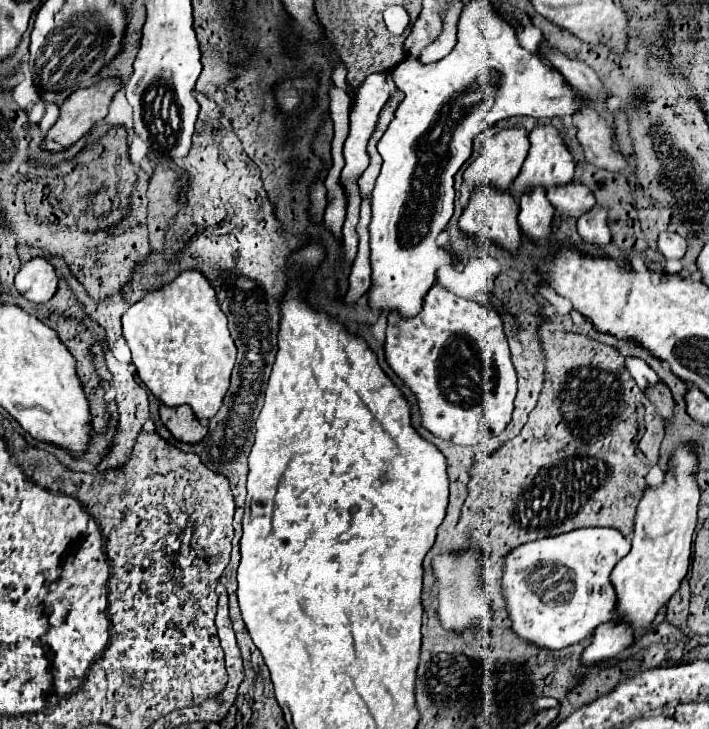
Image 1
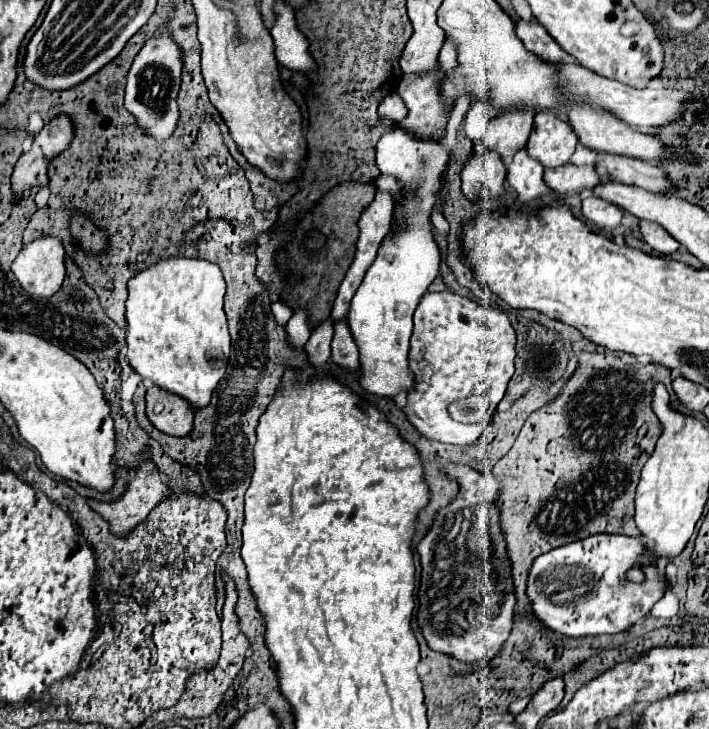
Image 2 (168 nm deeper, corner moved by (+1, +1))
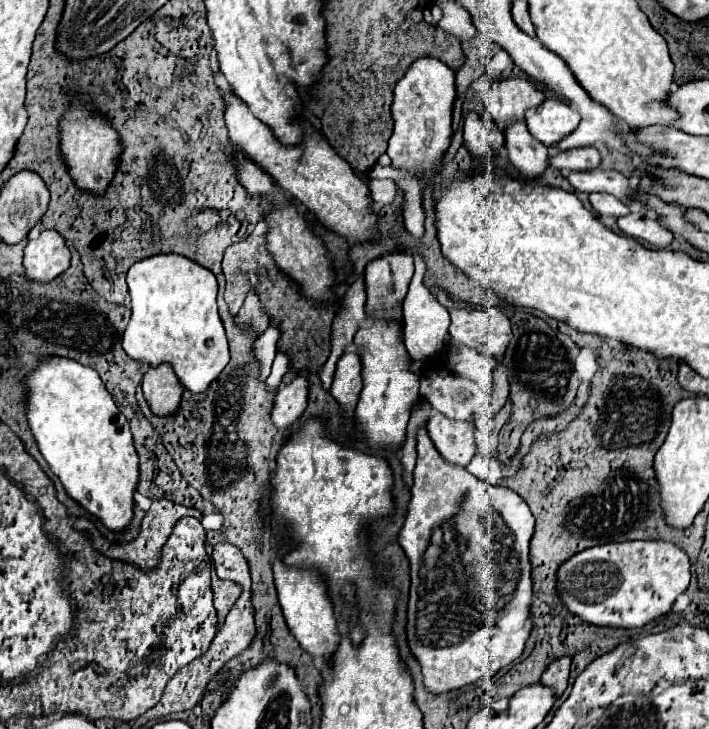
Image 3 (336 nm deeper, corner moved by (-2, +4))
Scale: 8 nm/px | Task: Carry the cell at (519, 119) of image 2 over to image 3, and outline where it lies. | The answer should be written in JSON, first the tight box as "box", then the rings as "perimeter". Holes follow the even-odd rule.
{"box":[484,78,544,130],"perimeter":[[[508,78],[494,82],[484,92],[484,100],[494,124],[500,130],[506,130],[510,122],[524,120],[526,110],[538,108],[544,102],[544,94],[524,78]]]}

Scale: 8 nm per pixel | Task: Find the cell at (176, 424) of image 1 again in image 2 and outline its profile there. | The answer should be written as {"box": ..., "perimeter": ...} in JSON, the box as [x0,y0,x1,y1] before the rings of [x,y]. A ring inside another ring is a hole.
{"box":[145,385,193,437],"perimeter":[[[155,385],[145,393],[145,413],[149,421],[163,433],[185,437],[193,429],[193,407],[179,395],[157,389]],[[155,403],[163,405],[161,413],[153,413]]]}

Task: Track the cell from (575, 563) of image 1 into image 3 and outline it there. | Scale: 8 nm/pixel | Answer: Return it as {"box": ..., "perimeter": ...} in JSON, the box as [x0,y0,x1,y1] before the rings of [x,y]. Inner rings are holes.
{"box":[556,540,690,628],"perimeter":[[[628,540],[608,542],[602,546],[586,548],[572,558],[564,560],[556,570],[556,590],[566,610],[578,616],[586,624],[610,626],[610,628],[642,628],[650,620],[668,614],[674,600],[688,588],[690,582],[690,560],[688,556],[670,542],[650,540]]]}

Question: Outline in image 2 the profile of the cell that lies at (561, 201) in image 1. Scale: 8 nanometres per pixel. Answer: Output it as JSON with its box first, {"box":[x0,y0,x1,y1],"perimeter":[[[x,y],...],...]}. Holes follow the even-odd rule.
{"box":[545,163,601,195],"perimeter":[[[567,163],[559,169],[545,169],[545,183],[559,195],[573,195],[591,191],[595,185],[601,183],[601,179],[591,165],[577,167],[573,163]]]}

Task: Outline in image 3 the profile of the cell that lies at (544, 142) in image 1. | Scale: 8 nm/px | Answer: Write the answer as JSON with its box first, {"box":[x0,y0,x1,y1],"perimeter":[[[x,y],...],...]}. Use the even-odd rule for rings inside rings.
{"box":[526,100,580,148],"perimeter":[[[544,100],[538,108],[528,110],[526,114],[528,132],[548,148],[576,130],[578,122],[580,114],[562,100]]]}

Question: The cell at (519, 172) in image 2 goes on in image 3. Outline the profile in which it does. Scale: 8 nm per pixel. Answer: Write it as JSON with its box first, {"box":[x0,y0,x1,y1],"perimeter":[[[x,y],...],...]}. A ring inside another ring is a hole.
{"box":[506,122,548,180],"perimeter":[[[516,122],[506,128],[506,150],[512,166],[526,178],[536,180],[548,168],[548,150],[536,138],[530,136],[524,122]]]}

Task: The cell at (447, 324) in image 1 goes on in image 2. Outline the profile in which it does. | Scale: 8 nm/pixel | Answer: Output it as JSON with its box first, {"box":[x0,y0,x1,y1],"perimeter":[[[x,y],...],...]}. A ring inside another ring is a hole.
{"box":[405,291,515,445],"perimeter":[[[451,291],[425,295],[415,309],[413,323],[409,367],[415,373],[415,389],[407,395],[405,413],[415,429],[427,439],[451,445],[471,445],[485,431],[487,423],[457,423],[449,417],[447,405],[459,397],[489,395],[489,417],[495,413],[515,371],[515,331],[503,311],[485,309]]]}

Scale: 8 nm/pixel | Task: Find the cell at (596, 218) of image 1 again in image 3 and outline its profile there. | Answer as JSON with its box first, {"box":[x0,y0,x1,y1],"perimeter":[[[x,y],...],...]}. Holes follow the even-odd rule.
{"box":[590,194,630,218],"perimeter":[[[590,194],[590,204],[592,204],[594,212],[600,216],[620,218],[630,212],[630,208],[622,202],[618,202],[618,198],[614,198],[612,194]]]}

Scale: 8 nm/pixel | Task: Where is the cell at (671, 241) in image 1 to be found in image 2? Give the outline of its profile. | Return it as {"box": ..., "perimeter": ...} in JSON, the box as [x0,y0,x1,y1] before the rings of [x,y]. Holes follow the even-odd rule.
{"box":[639,221,679,255],"perimeter":[[[639,221],[639,233],[641,239],[661,255],[671,255],[679,249],[679,243],[661,225],[655,225],[651,221]]]}

